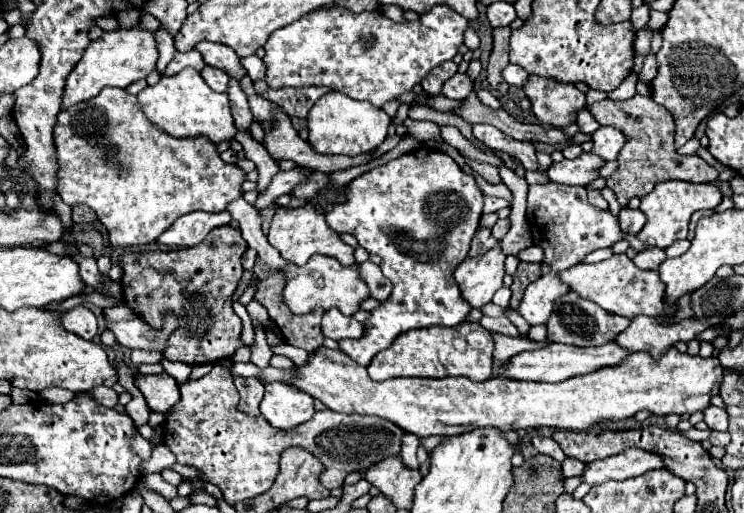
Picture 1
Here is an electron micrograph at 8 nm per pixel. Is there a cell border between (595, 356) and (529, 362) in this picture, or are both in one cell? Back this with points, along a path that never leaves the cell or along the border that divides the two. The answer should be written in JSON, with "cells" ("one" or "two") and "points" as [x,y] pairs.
{"cells":"one","points":[[562,359]]}

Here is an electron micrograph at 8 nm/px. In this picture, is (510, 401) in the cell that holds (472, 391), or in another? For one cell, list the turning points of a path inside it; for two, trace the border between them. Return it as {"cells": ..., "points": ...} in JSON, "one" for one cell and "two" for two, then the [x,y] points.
{"cells":"one","points":[[481,395]]}

